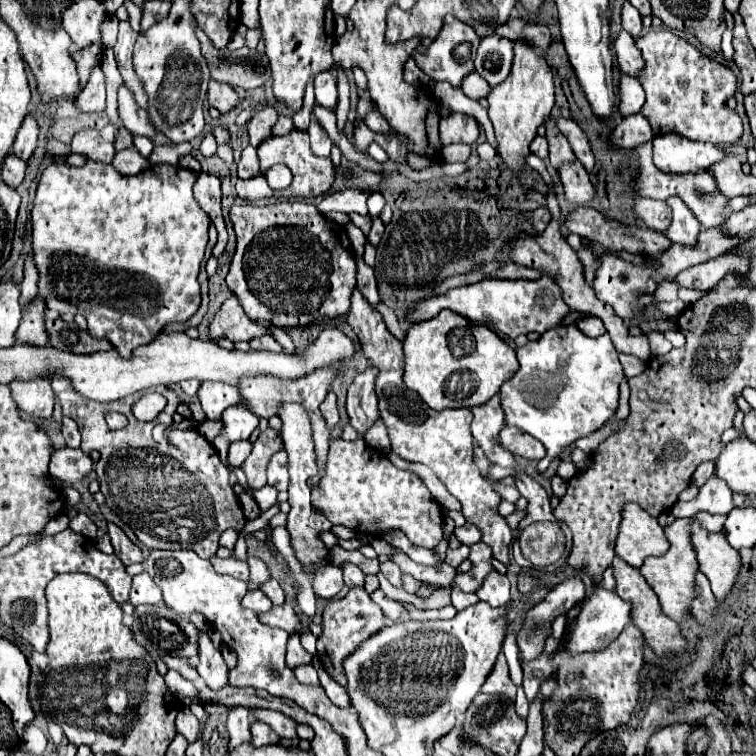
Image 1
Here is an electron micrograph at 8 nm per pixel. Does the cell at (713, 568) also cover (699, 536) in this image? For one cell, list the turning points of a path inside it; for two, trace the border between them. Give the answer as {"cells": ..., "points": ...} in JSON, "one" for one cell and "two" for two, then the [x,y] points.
{"cells":"one","points":[[714,551]]}

